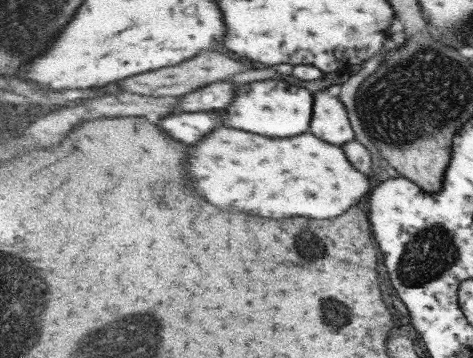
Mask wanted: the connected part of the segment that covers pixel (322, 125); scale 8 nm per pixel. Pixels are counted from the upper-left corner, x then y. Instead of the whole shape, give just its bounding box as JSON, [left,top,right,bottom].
[313,87,357,146]

